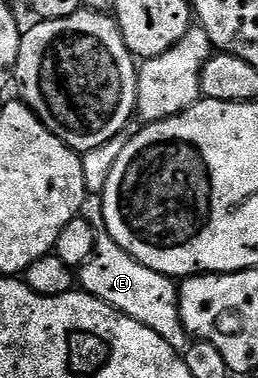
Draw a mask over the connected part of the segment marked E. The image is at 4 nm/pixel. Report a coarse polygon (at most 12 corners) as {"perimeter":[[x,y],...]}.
{"perimeter":[[100,195],[80,215],[97,232],[80,291],[188,348],[178,285],[105,231]]}

